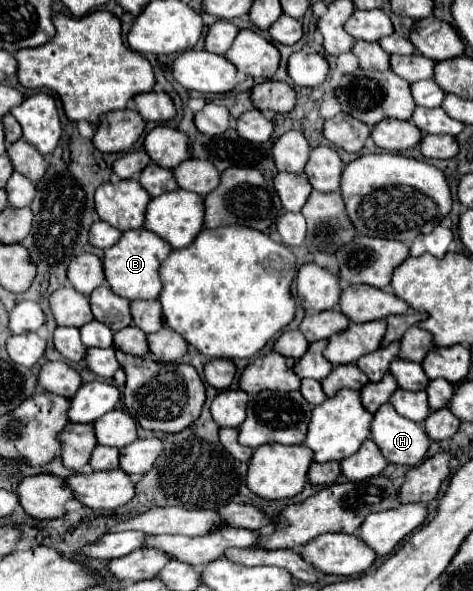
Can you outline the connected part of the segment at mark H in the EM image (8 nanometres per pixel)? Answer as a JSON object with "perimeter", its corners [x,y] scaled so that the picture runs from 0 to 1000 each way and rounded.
{"perimeter":[[[810,684],[793,697],[784,741],[827,785],[882,788],[907,761],[907,741],[894,721],[844,704],[827,684]]]}

